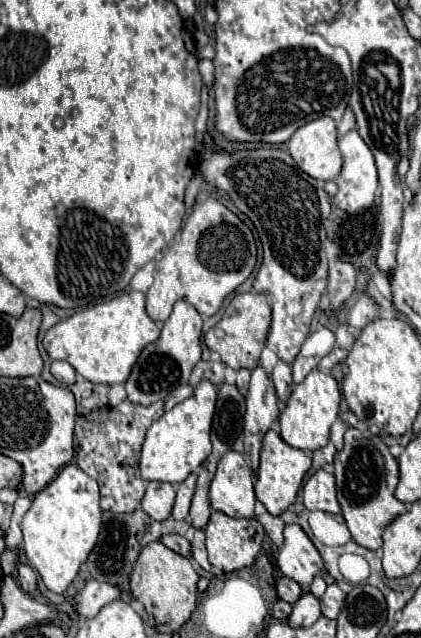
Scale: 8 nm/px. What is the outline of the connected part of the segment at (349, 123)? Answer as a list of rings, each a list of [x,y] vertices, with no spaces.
[[[347,107],[347,109],[345,109],[345,113],[343,113],[341,121],[337,123],[337,129],[339,129],[339,133],[341,133],[341,135],[345,135],[345,133],[347,133],[347,131],[351,131],[351,129],[355,129],[355,115],[353,115],[351,107]]]

